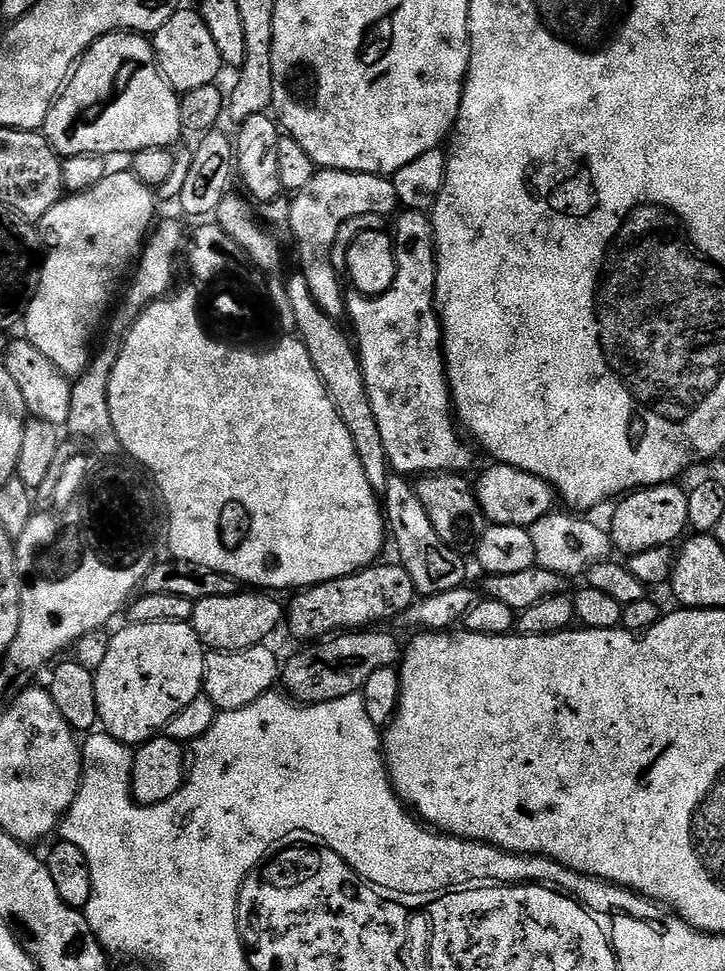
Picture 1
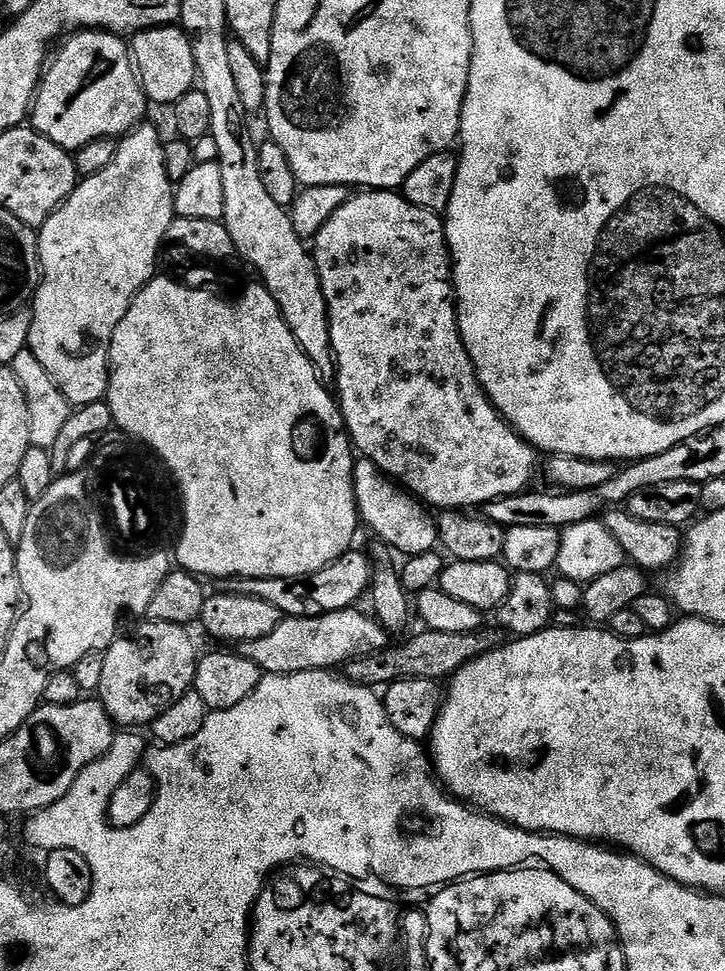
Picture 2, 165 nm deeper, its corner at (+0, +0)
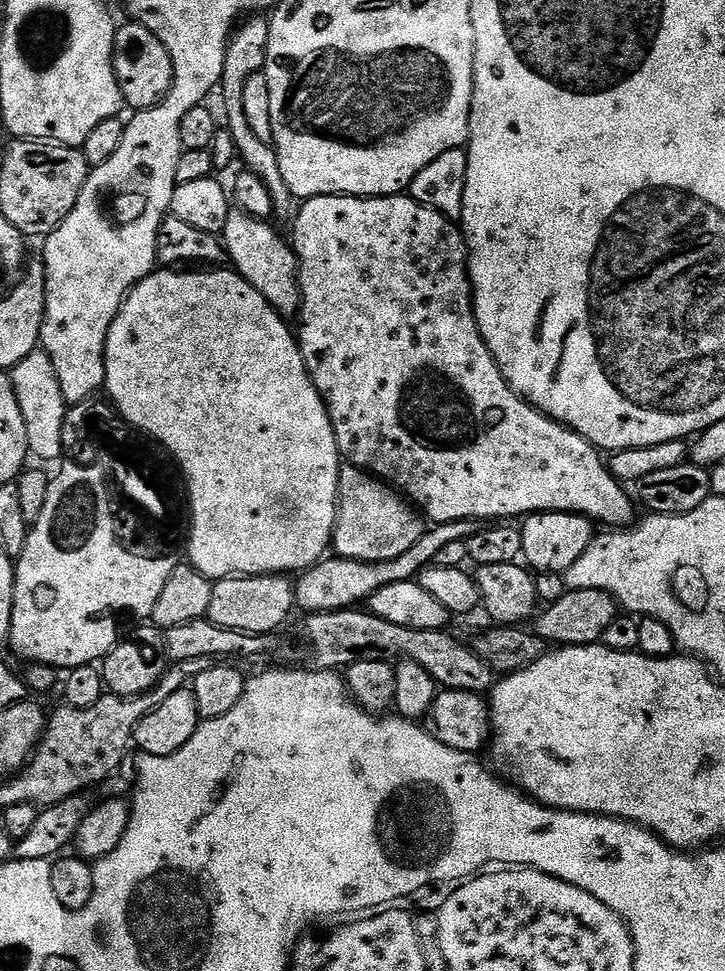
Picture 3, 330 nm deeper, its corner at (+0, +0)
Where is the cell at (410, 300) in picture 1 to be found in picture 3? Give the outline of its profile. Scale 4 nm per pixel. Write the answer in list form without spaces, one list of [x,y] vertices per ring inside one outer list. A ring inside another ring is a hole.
[[[401,194],[399,196],[312,196],[309,200],[303,201],[299,205],[301,208],[296,212],[296,221],[292,224],[292,236],[290,235],[290,243],[293,252],[296,254],[296,263],[298,265],[298,275],[300,278],[300,311],[298,313],[298,321],[300,320],[300,332],[298,328],[298,343],[300,353],[304,359],[304,365],[308,371],[308,377],[314,382],[314,386],[318,390],[318,394],[324,399],[324,405],[328,411],[330,422],[334,426],[334,438],[336,445],[340,451],[341,457],[347,463],[352,464],[355,468],[360,468],[363,472],[370,472],[373,476],[384,481],[385,484],[399,490],[433,525],[445,524],[446,522],[458,522],[459,520],[479,520],[481,522],[508,522],[513,518],[511,516],[520,516],[519,518],[527,518],[538,512],[569,512],[570,514],[578,514],[584,516],[590,521],[595,522],[600,526],[607,526],[612,530],[624,530],[629,527],[637,519],[637,505],[634,503],[633,497],[628,496],[620,481],[612,477],[612,472],[609,470],[605,457],[601,455],[598,449],[595,448],[586,438],[579,436],[572,428],[566,427],[564,424],[559,424],[557,420],[552,419],[544,412],[539,412],[535,404],[527,404],[523,398],[506,382],[506,378],[502,378],[502,374],[498,370],[498,366],[494,362],[494,358],[490,354],[490,350],[486,346],[486,342],[482,338],[482,334],[478,330],[478,322],[476,321],[476,312],[472,308],[472,282],[468,278],[468,265],[466,263],[466,245],[461,229],[457,227],[453,221],[448,220],[442,214],[438,214],[438,210],[430,210],[426,206],[422,206],[416,200],[412,199],[411,195]]]

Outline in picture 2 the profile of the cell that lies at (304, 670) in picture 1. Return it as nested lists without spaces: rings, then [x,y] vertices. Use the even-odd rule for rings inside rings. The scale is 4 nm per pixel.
[[[485,626],[478,632],[470,634],[438,634],[420,630],[409,644],[401,648],[389,646],[376,656],[363,656],[343,665],[342,672],[347,679],[365,686],[387,686],[396,680],[434,680],[447,681],[462,666],[466,666],[474,658],[500,647],[502,636],[495,627]]]

